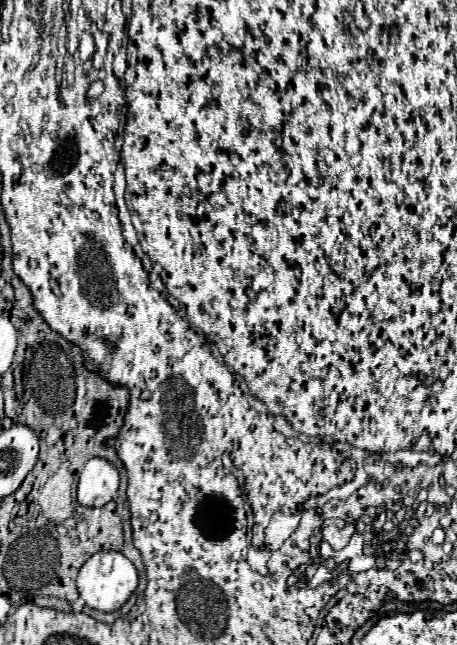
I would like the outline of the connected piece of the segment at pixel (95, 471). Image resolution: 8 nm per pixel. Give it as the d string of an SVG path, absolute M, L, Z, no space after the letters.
M104 458L84 464L78 480L78 502L82 506L104 506L118 490L118 470Z

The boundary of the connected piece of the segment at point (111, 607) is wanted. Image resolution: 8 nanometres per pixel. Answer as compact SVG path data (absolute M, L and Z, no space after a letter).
M106 550L106 552L96 552L94 556L90 556L84 562L84 566L78 572L76 584L78 584L80 598L86 602L86 606L90 606L94 610L102 610L102 612L114 612L136 590L136 586L138 586L138 574L136 574L134 564L122 552Z

